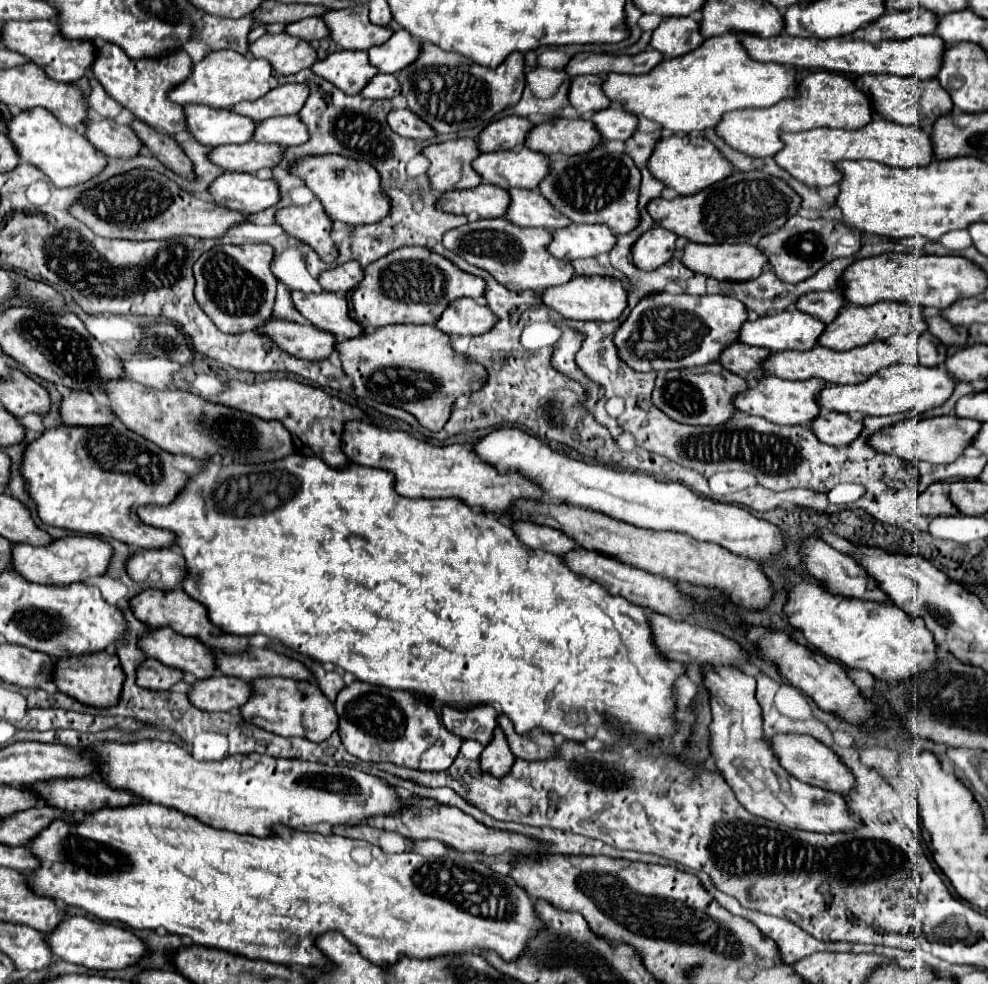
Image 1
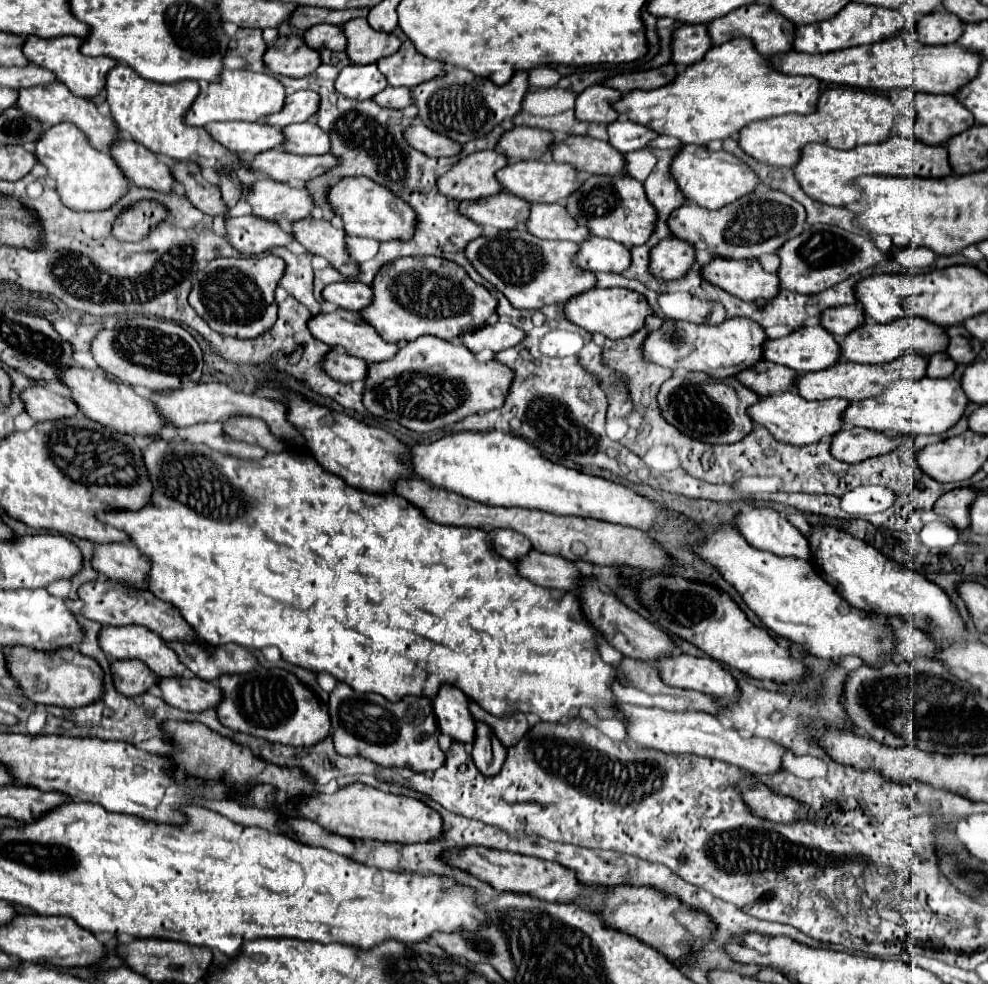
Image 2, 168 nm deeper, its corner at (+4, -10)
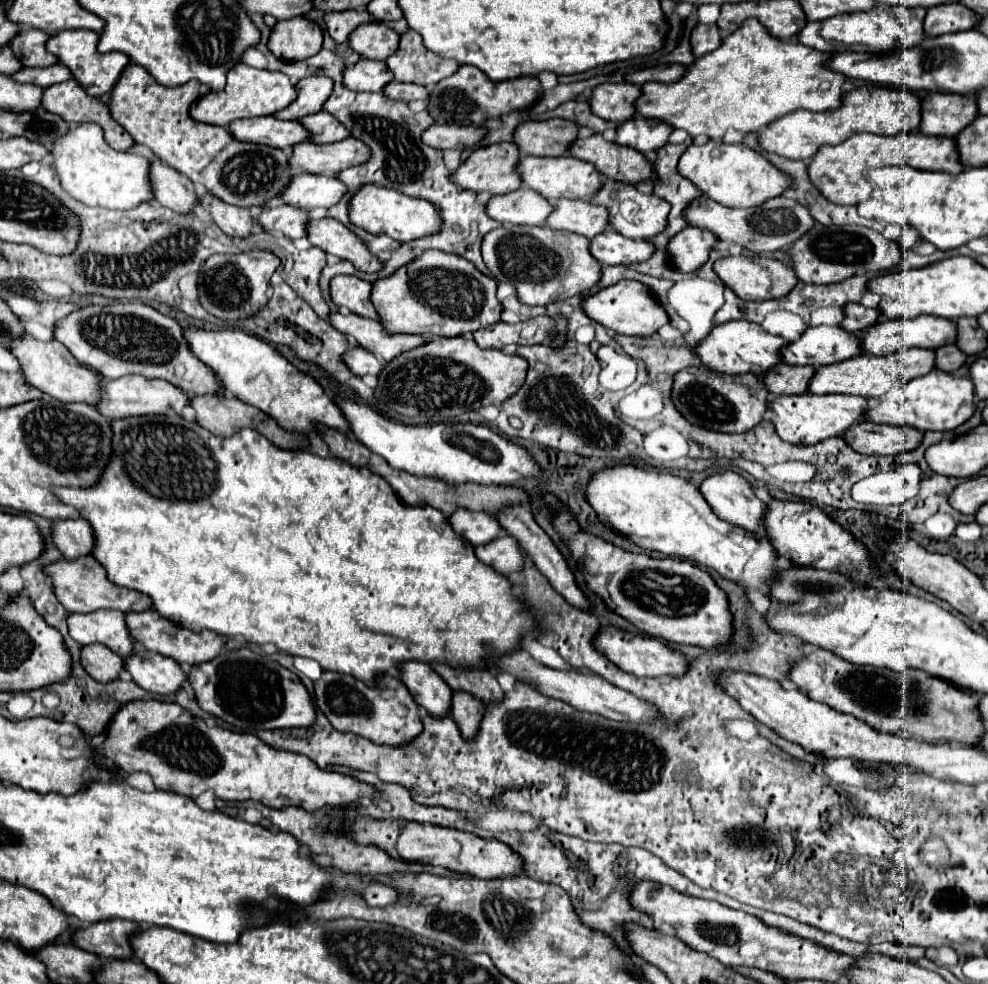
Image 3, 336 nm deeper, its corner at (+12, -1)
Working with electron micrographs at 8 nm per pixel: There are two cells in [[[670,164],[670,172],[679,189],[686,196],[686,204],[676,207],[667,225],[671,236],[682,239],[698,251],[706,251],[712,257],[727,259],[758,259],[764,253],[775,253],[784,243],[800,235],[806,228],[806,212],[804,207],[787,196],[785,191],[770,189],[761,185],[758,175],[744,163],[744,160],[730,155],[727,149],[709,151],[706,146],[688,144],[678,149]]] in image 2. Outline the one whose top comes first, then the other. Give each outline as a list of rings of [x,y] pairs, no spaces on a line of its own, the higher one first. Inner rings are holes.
[[[688,144],[678,149],[670,164],[670,172],[679,189],[686,196],[686,202],[705,207],[705,209],[721,209],[751,194],[760,186],[758,175],[744,163],[744,160],[730,155],[727,149],[709,151],[706,146]]]
[[[760,185],[751,194],[744,195],[721,209],[705,209],[686,202],[670,213],[667,225],[670,226],[671,236],[691,244],[697,252],[706,251],[713,258],[759,260],[764,253],[775,253],[789,239],[805,230],[806,212],[785,191]]]

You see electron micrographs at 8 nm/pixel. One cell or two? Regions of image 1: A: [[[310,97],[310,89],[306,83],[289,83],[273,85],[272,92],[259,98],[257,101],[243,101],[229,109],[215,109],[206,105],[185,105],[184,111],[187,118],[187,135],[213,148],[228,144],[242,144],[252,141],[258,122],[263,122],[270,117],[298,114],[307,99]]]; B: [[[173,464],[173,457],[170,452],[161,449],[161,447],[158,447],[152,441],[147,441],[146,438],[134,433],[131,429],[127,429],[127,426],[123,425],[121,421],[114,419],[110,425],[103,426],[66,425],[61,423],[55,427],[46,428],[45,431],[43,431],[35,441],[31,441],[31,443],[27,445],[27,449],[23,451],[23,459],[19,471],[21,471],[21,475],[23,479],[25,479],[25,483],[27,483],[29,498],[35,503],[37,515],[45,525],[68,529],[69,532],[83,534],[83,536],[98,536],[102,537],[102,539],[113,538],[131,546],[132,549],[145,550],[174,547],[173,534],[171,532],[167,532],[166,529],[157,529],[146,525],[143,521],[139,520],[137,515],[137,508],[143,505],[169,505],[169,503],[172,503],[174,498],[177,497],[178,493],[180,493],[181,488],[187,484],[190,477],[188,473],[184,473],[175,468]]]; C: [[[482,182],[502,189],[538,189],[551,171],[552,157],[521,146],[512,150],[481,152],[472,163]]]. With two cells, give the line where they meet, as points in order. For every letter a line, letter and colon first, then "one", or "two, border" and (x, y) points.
A: two, border (230, 110), (250, 116), (257, 122)
B: one
C: one

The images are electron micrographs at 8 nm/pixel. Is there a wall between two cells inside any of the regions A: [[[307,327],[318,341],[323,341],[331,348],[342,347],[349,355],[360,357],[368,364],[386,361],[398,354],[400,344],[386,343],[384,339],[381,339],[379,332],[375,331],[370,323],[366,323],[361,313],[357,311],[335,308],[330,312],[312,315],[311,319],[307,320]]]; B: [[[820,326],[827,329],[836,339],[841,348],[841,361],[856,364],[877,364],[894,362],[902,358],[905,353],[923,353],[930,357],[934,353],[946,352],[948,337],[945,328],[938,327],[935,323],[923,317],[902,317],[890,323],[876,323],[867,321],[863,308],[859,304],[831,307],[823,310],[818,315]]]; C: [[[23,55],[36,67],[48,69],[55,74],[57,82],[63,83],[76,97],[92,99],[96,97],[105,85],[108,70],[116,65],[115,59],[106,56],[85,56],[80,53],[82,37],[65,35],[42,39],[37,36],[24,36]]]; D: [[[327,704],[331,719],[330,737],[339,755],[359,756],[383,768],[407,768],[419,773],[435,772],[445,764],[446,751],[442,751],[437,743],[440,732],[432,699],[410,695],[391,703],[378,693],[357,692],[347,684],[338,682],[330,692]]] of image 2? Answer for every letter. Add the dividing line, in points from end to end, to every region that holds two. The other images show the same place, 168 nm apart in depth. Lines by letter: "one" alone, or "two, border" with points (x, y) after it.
A: one
B: two, border (866, 321), (863, 321), (838, 339)
C: one
D: one

